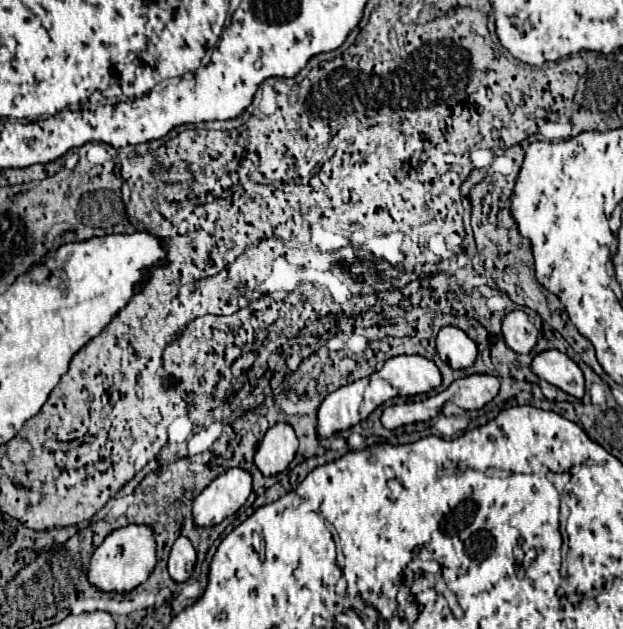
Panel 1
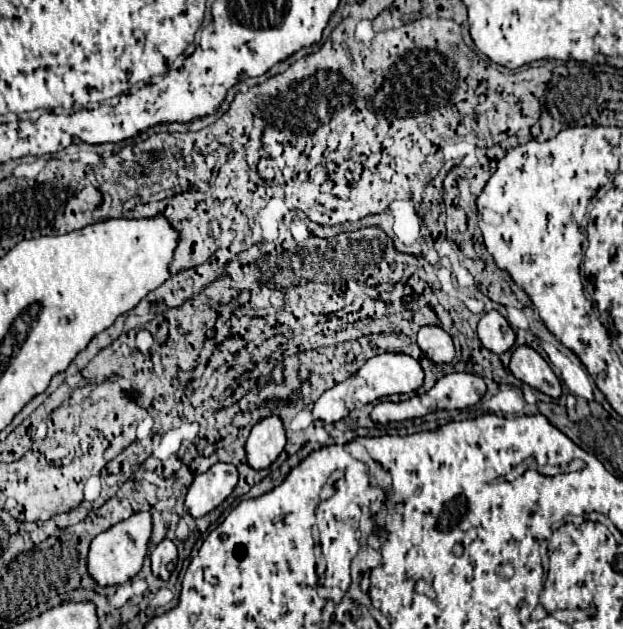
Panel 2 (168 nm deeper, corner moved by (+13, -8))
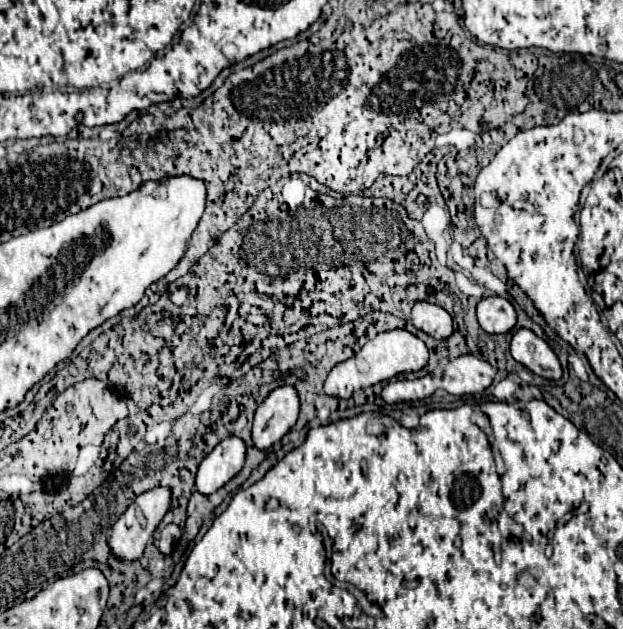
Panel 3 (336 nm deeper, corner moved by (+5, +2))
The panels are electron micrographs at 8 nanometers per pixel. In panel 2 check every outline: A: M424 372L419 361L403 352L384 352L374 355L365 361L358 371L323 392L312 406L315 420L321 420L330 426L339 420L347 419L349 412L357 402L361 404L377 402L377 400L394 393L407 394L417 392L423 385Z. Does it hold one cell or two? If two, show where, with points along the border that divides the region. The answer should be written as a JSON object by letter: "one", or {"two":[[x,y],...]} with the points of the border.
{"A":"one"}

